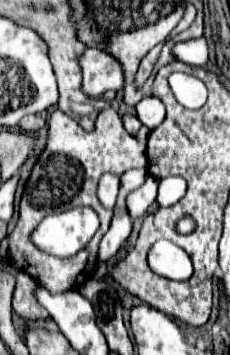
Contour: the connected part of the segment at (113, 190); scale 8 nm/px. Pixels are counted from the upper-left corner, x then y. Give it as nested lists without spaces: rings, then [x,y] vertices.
[[[104,173],[104,177],[100,177],[98,181],[98,199],[106,209],[112,209],[116,203],[116,195],[119,192],[120,177],[112,175],[112,173]]]

